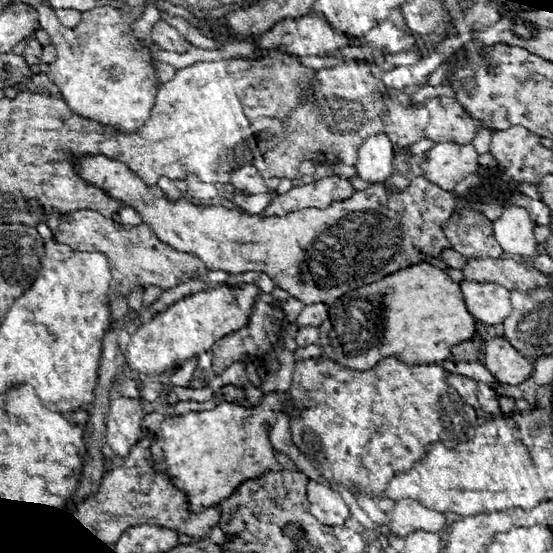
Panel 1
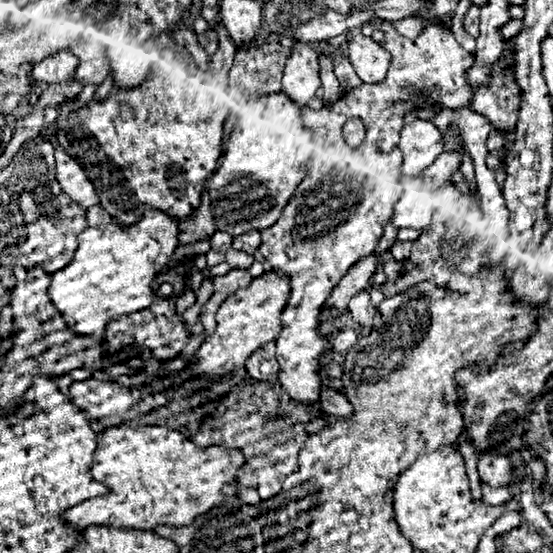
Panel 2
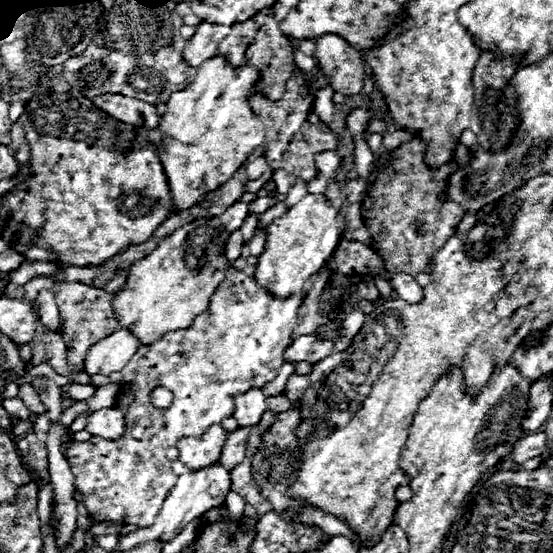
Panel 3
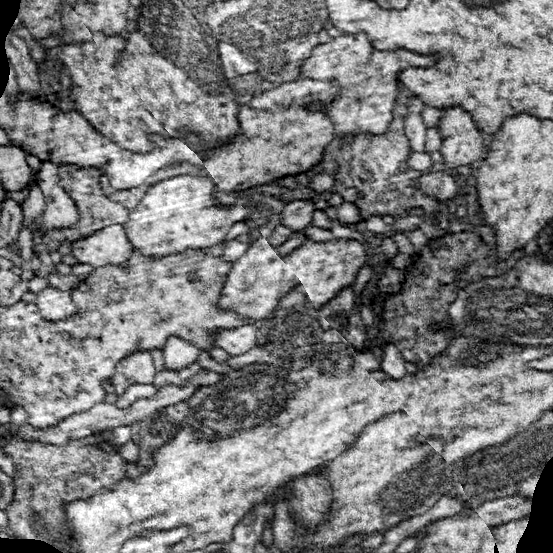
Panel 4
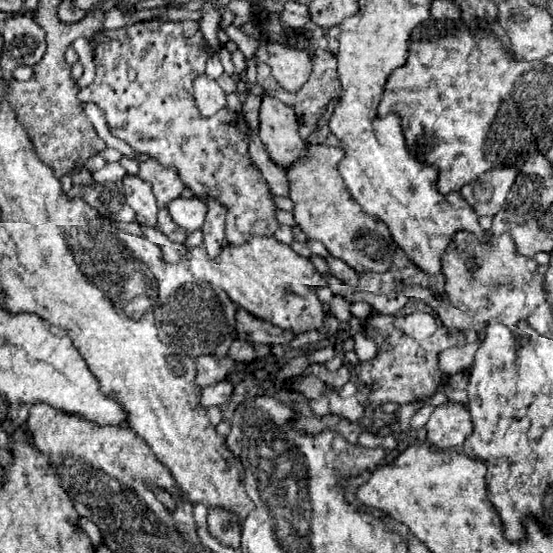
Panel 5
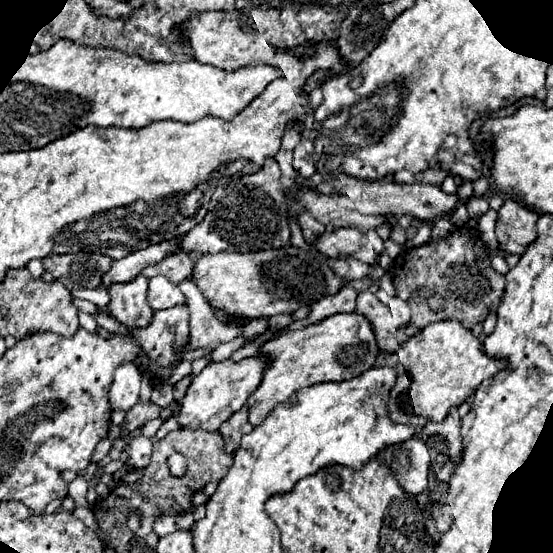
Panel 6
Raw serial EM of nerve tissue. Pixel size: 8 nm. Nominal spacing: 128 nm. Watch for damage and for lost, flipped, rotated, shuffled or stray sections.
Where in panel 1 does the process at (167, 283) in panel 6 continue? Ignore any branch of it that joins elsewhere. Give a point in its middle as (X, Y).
(373, 161)

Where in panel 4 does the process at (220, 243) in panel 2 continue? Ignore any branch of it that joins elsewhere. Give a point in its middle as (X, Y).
(297, 216)

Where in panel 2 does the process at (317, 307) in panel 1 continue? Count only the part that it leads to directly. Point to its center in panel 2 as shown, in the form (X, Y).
(249, 241)

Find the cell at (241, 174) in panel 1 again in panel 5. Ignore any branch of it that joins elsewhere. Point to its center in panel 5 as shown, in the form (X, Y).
(212, 228)

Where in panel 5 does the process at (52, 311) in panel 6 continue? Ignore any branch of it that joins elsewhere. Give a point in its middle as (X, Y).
(46, 106)

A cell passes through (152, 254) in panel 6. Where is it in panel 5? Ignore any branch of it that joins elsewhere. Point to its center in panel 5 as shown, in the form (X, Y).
(142, 202)

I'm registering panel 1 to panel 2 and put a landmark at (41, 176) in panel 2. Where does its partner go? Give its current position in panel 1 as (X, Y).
(315, 535)

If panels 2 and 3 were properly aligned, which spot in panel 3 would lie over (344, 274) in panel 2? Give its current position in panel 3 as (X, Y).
(290, 338)

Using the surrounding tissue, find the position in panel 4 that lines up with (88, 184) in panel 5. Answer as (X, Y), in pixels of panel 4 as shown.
(130, 440)

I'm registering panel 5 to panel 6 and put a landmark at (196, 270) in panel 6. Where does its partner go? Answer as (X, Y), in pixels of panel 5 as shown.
(206, 251)

